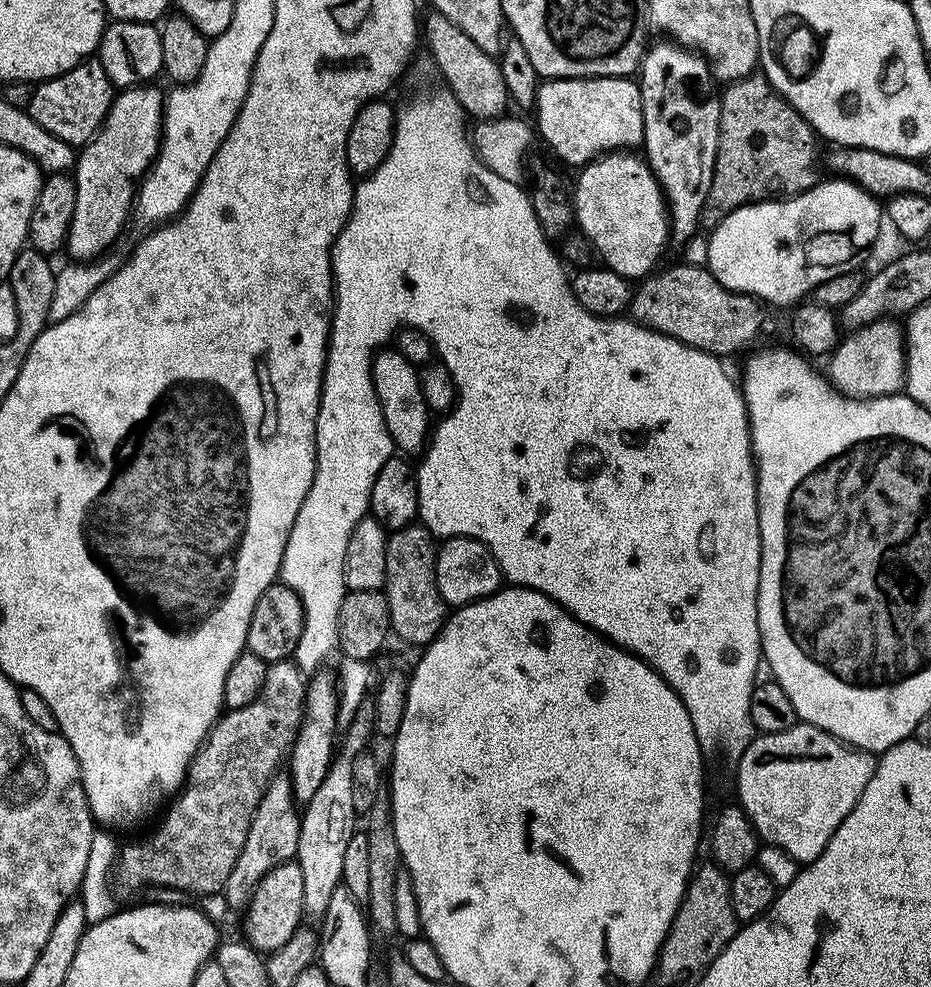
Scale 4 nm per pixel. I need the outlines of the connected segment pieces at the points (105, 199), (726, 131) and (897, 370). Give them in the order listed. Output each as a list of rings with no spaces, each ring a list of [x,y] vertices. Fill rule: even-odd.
[[[141,82],[134,88],[117,91],[112,98],[112,105],[106,114],[104,123],[100,125],[96,135],[79,149],[80,157],[76,160],[76,201],[74,202],[74,218],[70,222],[66,252],[76,262],[92,262],[103,257],[104,252],[124,232],[124,223],[134,212],[134,201],[138,185],[148,169],[156,160],[160,149],[160,137],[164,135],[164,101],[165,93],[152,88],[151,83]]]
[[[753,74],[741,80],[731,81],[720,96],[720,141],[714,166],[714,182],[710,182],[710,194],[706,206],[700,211],[701,221],[715,226],[722,214],[745,208],[747,204],[761,204],[764,200],[783,200],[810,190],[818,183],[816,176],[816,143],[818,137],[803,120],[767,120],[760,112],[789,111],[788,104],[773,90],[772,83],[762,74]]]
[[[881,318],[861,328],[851,329],[831,353],[826,375],[833,388],[854,400],[894,396],[904,388],[906,332],[892,318]]]

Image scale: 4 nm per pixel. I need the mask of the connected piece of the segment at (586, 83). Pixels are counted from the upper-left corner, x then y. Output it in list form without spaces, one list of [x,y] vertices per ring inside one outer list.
[[[593,76],[587,80],[548,78],[536,94],[535,127],[560,160],[583,166],[617,150],[632,150],[644,143],[644,115],[640,86],[626,76]]]

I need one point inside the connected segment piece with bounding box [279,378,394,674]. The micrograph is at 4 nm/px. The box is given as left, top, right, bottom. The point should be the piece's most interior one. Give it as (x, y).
(352, 443)

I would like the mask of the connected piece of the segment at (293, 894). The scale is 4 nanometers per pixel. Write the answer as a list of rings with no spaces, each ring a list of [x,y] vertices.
[[[289,862],[274,866],[260,880],[260,885],[252,893],[250,907],[247,909],[248,917],[244,920],[243,939],[247,941],[257,952],[269,954],[278,951],[296,928],[301,927],[304,916],[304,903],[302,902],[302,870],[299,864]]]

